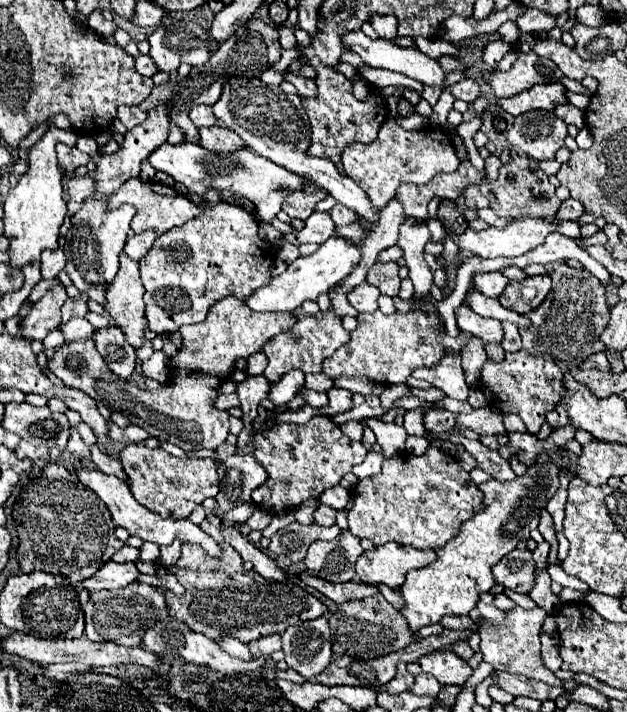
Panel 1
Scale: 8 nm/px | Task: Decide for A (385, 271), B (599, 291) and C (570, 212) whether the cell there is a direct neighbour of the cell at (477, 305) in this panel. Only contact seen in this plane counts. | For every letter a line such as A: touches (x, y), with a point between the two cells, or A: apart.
A: apart
B: touches (528, 325)
C: apart

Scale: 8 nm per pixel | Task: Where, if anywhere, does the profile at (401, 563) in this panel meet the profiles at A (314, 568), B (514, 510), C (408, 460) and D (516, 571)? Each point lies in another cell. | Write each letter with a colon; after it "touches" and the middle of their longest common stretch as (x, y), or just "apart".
A: touches (355, 564)
B: touches (418, 568)
C: touches (407, 545)
D: apart

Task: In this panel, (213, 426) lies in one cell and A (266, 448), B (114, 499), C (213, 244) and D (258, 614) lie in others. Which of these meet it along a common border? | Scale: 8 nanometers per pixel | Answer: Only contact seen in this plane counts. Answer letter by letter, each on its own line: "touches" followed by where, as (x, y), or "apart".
A: apart
B: apart
C: touches (210, 307)
D: apart

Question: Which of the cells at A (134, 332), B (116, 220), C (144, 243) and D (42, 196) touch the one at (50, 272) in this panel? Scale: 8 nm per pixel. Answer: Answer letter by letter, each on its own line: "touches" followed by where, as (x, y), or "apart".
A: apart
B: touches (65, 257)
C: apart
D: touches (44, 251)

